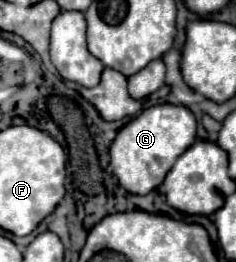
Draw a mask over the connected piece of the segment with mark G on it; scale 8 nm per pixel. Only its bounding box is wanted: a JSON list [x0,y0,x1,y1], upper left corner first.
[110,103,196,195]

